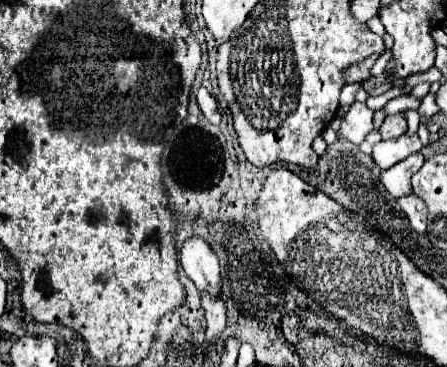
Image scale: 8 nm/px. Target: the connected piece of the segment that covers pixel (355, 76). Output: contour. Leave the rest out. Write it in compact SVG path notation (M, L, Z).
M373 54L344 70L344 80L346 84L361 82L368 79L371 67L380 56L381 55Z

